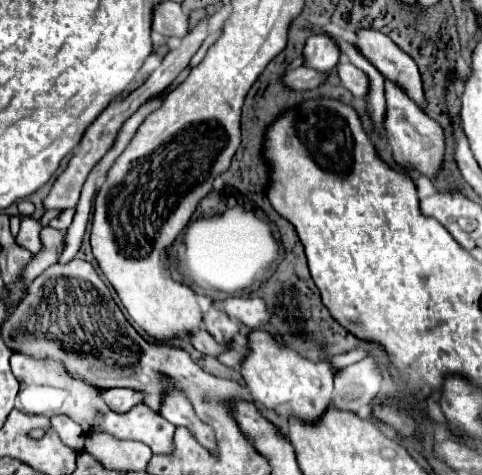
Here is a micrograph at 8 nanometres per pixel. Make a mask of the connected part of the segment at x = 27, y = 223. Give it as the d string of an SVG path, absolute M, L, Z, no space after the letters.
M24 217L22 219L22 225L20 225L20 233L16 235L16 243L24 249L28 249L30 253L36 253L40 249L40 223L30 219L30 217Z

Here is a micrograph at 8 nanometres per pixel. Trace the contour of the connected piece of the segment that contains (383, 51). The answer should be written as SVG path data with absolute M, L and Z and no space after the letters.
M360 29L356 35L356 45L360 45L360 51L364 51L364 57L368 57L368 61L372 61L372 65L376 65L376 69L388 81L396 81L396 85L406 91L420 109L426 109L422 79L416 61L380 31Z

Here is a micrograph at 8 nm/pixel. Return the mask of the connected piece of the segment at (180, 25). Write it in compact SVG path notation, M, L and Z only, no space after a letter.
M164 1L156 5L156 13L152 13L152 29L166 37L186 37L190 31L190 17L180 3Z

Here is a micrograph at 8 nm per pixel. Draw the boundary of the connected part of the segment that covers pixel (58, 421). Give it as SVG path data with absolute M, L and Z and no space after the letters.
M66 415L53 416L50 418L50 421L63 443L74 449L74 451L82 451L84 449L84 433L82 433L80 425L76 425Z

